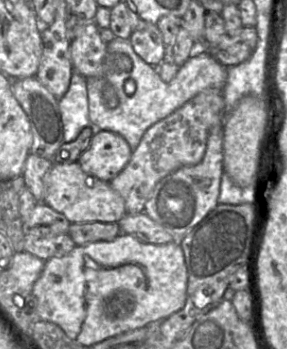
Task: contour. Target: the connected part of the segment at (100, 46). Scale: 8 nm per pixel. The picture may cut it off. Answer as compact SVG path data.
M95 21L87 23L80 29L80 34L70 42L70 58L74 71L85 78L105 76L113 72L130 72L132 69L131 59L120 53L109 53L107 43L105 43L100 34L99 27Z

